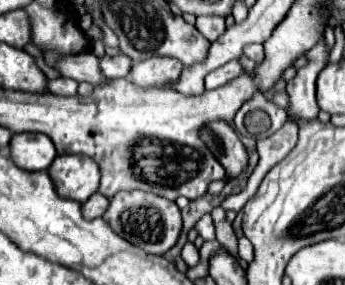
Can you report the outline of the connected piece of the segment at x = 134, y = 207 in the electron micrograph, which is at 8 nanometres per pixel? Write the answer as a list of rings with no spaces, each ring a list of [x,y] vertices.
[[[142,190],[116,192],[110,198],[110,206],[102,218],[108,220],[110,228],[118,236],[122,236],[130,244],[150,254],[166,254],[178,242],[178,236],[182,230],[182,216],[176,202],[166,200],[164,196],[158,196],[152,192],[142,192]]]

